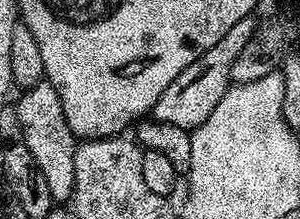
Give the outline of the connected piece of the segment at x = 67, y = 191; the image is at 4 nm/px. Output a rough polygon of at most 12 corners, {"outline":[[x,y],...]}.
{"outline":[[46,78],[17,100],[52,201],[70,201],[76,137]]}

